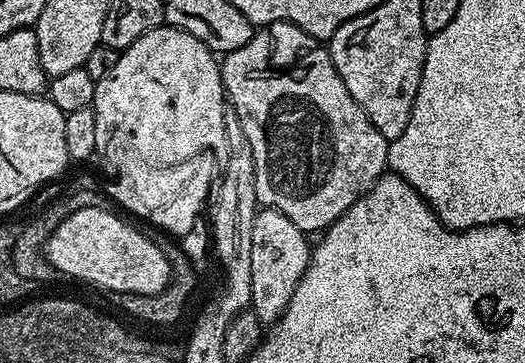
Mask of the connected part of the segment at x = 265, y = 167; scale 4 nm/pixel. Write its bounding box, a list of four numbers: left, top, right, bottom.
[220,30,390,234]

